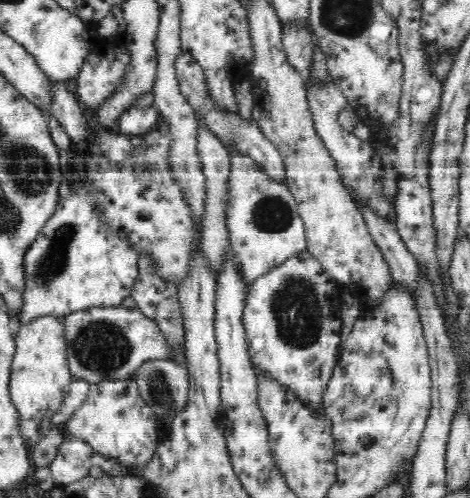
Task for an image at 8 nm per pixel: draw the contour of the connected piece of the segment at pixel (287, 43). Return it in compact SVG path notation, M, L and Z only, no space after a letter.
M283 25L282 44L287 61L303 76L306 68L311 68L315 47L312 46L313 32Z

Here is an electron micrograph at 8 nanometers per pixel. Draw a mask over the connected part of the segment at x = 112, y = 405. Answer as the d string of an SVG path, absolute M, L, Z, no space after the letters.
M134 378L90 383L84 404L72 414L68 422L60 424L60 427L54 425L52 434L30 454L31 465L34 469L49 468L64 438L74 437L84 440L94 452L118 461L124 467L125 473L131 469L134 473L140 473L153 460L163 441L160 437L158 416L144 402Z

